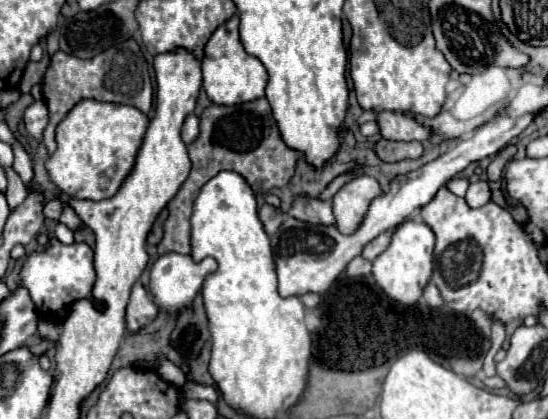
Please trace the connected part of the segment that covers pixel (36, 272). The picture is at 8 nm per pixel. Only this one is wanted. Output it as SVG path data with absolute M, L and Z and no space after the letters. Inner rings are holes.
M58 240L50 242L44 252L34 252L24 258L24 266L20 270L20 284L30 290L34 306L40 316L54 316L64 320L70 306L78 298L92 296L94 284L94 264L92 250L86 244L60 244Z

